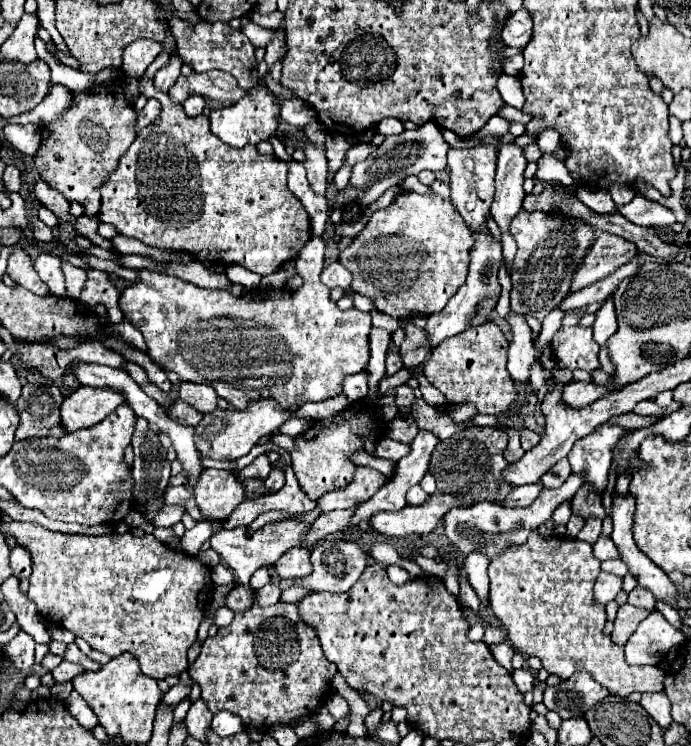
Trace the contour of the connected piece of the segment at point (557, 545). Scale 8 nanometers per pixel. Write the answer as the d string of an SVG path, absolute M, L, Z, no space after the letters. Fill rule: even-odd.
M532 528L528 540L520 546L512 544L502 554L498 554L488 568L490 574L490 606L492 612L500 618L502 626L510 636L510 644L514 650L524 656L536 656L542 660L544 670L550 674L568 680L574 672L586 670L596 678L602 686L610 690L610 694L626 698L632 692L660 692L664 690L664 670L658 666L630 666L624 658L624 648L614 644L610 636L602 632L606 614L604 606L594 602L594 582L600 574L600 560L592 554L592 546L578 538L564 536L540 536L538 528Z

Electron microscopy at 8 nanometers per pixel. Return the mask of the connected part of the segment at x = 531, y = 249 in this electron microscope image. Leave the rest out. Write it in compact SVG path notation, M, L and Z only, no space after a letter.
M522 208L510 222L510 234L518 246L510 270L510 308L516 314L532 314L538 322L542 322L544 316L558 308L570 294L572 276L594 244L594 228L586 222L572 224L572 220L560 220L538 210L528 212Z

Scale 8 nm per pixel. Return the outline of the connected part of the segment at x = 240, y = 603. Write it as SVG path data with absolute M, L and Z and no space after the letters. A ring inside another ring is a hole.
M236 586L228 596L226 596L226 606L234 612L240 612L240 610L248 610L256 604L256 598L254 598L254 590L250 586Z

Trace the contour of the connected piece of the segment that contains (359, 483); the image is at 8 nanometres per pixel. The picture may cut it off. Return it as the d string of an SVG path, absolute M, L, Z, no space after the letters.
M358 466L354 472L354 480L342 490L334 490L334 492L324 494L318 500L318 506L322 512L352 508L352 504L362 504L364 500L374 496L374 492L378 492L384 484L386 484L384 474L380 474L368 466Z

